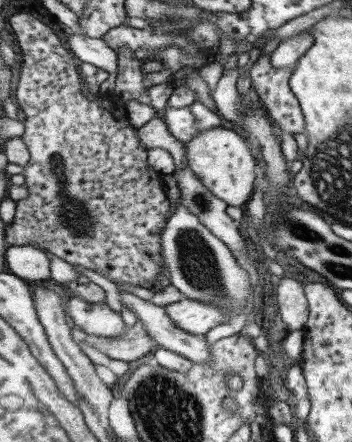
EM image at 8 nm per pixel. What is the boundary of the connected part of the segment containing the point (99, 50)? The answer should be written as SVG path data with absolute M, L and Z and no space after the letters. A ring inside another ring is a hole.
M75 30L66 36L68 48L76 54L83 63L93 65L95 68L118 72L120 66L119 54L113 50L102 38L82 36Z

